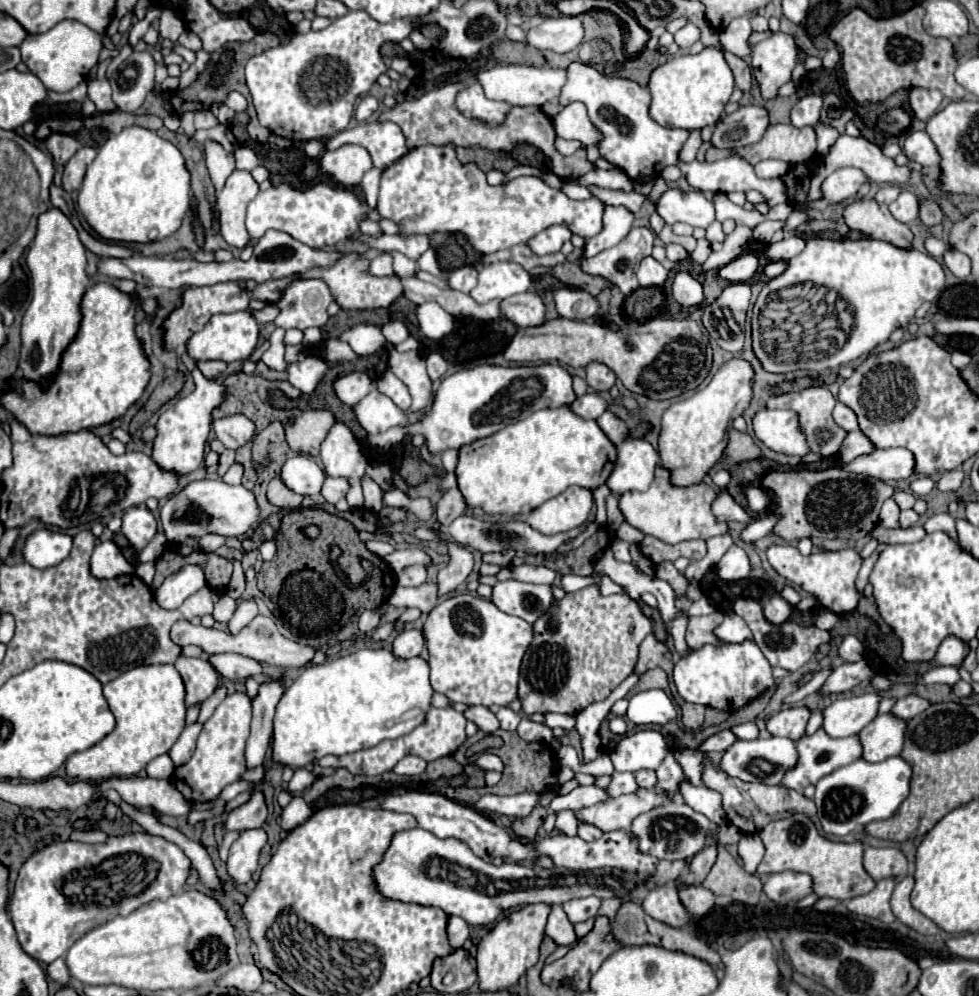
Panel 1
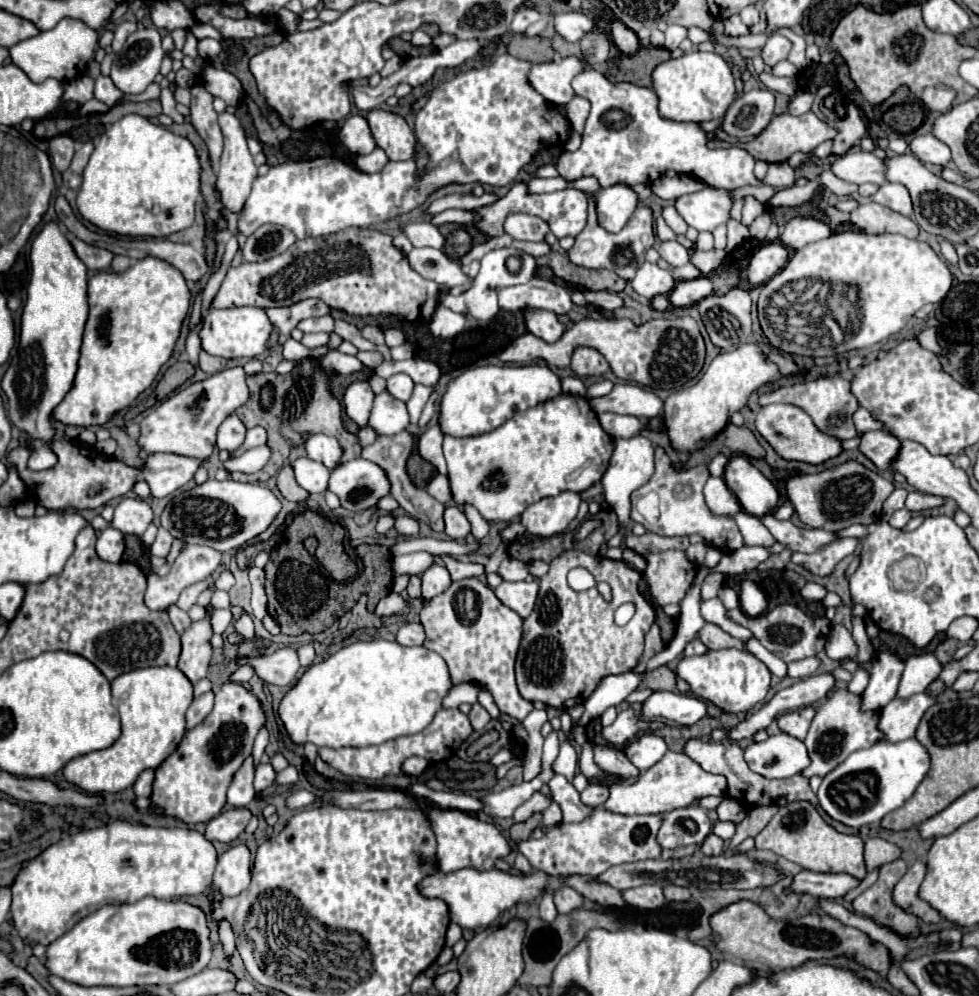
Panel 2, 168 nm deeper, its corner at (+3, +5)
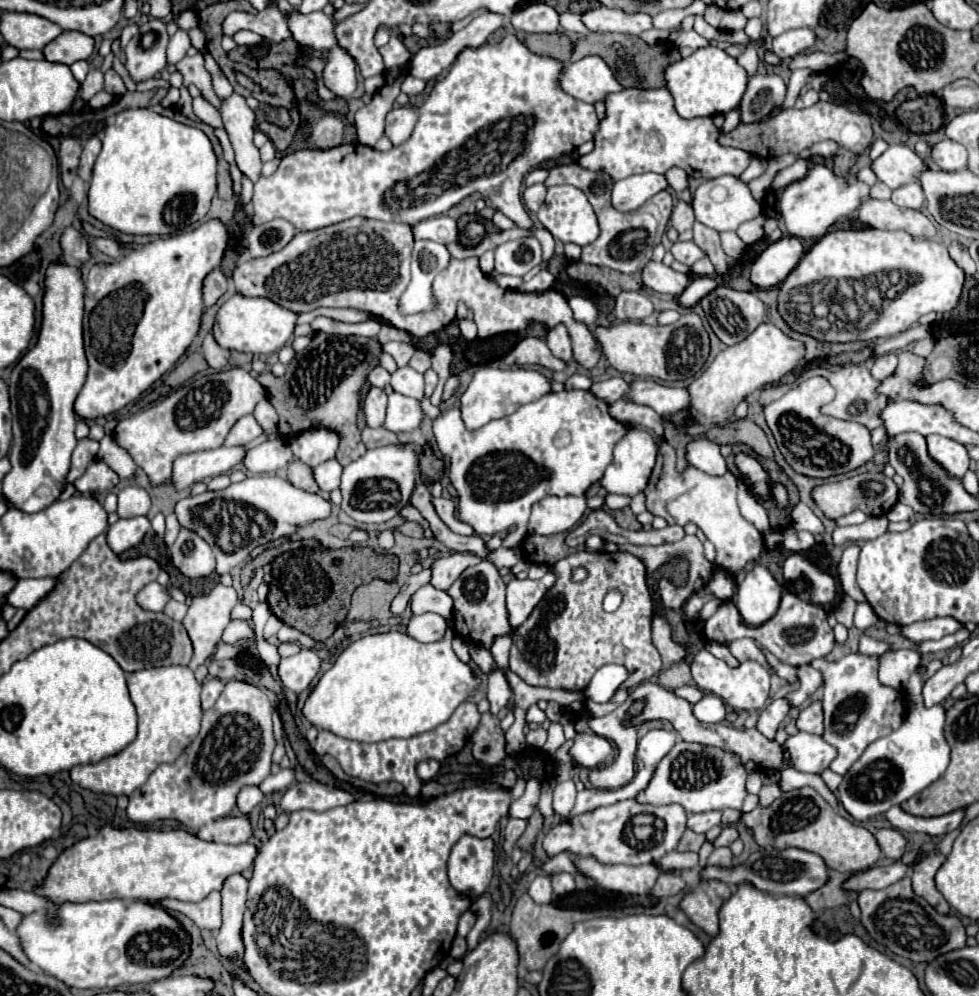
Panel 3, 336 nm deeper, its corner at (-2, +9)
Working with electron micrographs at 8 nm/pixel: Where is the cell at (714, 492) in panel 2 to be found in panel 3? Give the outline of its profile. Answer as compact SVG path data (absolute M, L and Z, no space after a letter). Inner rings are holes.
M695 439L687 443L685 459L689 465L711 475L723 475L727 471L727 463L719 453L719 445L709 439Z

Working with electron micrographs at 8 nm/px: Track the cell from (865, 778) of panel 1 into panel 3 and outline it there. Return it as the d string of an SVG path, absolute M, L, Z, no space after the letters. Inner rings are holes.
M931 661L917 669L907 681L907 693L913 699L913 709L905 717L903 725L887 737L871 743L859 761L847 771L843 783L839 785L841 805L853 815L857 821L867 821L873 815L885 813L893 805L901 805L913 795L921 793L933 781L937 781L951 759L951 747L945 739L945 709L941 705L925 707L923 705L923 683L937 669L941 669L941 661Z

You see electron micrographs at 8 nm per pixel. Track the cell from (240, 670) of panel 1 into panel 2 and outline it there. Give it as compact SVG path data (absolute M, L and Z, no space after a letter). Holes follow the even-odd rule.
M282 647L272 655L262 657L238 657L236 663L250 665L262 681L274 683L278 687L288 687L300 671L298 653L292 647Z

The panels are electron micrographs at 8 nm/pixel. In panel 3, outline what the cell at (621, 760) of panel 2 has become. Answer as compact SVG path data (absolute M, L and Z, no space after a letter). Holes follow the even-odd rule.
M579 733L573 737L573 745L569 749L569 755L575 763L583 767L597 767L603 759L607 759L613 753L613 747L607 739L593 735L593 733Z

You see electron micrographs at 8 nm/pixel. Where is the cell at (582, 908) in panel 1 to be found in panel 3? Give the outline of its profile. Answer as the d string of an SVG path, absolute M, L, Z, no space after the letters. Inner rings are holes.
M557 873L551 877L551 883L553 883L555 895L565 895L575 891L575 877L571 873Z

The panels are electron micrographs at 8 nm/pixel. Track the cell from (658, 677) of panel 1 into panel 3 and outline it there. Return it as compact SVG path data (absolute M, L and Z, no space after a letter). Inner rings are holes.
M681 661L681 663L675 663L669 669L665 669L659 675L659 685L667 687L667 689L677 689L677 687L683 687L683 685L695 685L695 681L691 677L689 663Z

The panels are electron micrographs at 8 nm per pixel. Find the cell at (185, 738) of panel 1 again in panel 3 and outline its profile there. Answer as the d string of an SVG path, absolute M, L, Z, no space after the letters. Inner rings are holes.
M205 679L203 681L203 693L201 693L203 711L207 711L207 709L211 709L215 705L215 701L219 699L223 687L225 687L225 683L221 679Z

